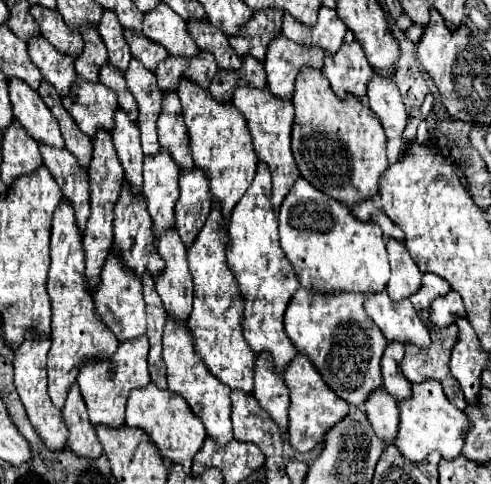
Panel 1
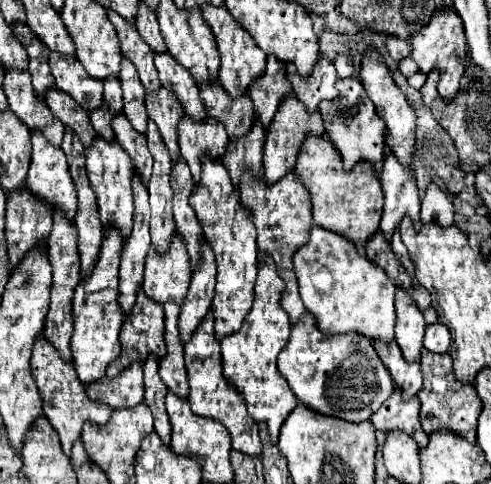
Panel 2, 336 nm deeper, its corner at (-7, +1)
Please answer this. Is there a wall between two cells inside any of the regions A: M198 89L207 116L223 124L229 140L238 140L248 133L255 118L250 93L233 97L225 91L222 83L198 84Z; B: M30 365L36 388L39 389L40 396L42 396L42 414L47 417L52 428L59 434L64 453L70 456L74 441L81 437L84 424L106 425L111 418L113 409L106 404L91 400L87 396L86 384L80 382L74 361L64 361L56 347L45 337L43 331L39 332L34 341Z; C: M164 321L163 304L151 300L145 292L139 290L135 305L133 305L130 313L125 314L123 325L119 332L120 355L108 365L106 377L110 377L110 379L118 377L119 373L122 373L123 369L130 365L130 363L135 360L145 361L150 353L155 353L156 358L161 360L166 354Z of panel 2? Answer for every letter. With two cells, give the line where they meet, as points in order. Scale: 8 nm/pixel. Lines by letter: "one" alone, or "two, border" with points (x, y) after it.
A: one
B: one
C: one

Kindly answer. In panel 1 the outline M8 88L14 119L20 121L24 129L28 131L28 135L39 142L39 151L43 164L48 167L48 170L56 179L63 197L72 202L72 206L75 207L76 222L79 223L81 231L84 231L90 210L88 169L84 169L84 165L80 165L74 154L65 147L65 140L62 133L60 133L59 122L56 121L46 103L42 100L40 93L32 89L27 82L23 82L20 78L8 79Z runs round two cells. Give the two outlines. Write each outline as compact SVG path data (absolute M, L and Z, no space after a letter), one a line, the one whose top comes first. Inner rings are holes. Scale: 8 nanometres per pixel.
M20 78L8 79L8 88L14 119L21 122L28 135L39 143L55 148L65 147L59 122L42 100L40 93Z
M39 143L39 151L43 164L56 179L63 197L68 198L75 207L76 222L79 223L81 231L84 231L90 210L88 169L84 169L84 165L80 165L66 147L55 148Z

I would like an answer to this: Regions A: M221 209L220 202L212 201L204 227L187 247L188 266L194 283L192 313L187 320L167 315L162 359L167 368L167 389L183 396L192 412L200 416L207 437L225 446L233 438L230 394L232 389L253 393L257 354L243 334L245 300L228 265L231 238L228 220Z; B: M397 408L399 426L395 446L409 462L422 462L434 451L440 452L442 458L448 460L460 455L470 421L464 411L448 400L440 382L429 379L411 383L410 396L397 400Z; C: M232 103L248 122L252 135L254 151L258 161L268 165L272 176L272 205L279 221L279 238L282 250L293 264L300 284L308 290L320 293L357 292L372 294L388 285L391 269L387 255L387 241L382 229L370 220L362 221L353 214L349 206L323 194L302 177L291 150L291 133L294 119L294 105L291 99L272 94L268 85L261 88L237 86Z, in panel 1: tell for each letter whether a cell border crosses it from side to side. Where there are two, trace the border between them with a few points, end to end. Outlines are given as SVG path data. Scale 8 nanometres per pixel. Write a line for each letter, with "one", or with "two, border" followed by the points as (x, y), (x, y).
A: two, border (187, 320), (188, 330), (194, 339), (195, 351), (207, 369), (231, 389)
B: one
C: two, border (301, 175), (292, 183), (291, 188), (284, 195), (276, 212)

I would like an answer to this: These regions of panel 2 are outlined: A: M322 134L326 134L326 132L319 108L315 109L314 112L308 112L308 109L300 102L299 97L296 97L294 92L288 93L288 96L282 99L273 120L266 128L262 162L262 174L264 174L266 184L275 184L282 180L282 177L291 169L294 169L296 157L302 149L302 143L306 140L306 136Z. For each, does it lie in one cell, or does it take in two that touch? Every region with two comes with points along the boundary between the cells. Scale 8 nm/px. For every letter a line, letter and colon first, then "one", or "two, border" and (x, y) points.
A: one

